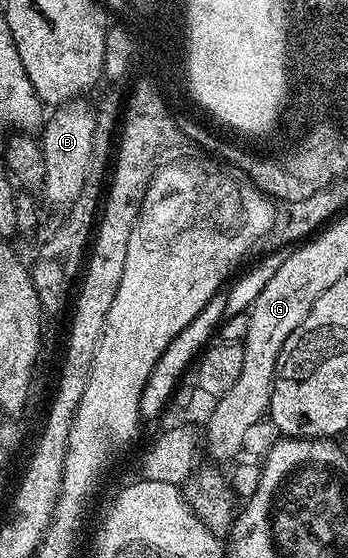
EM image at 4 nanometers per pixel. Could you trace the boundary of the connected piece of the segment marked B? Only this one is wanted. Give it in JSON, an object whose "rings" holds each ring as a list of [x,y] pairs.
{"rings":[[[75,99],[57,106],[51,113],[40,136],[42,154],[45,161],[45,179],[43,194],[47,199],[61,207],[68,207],[83,190],[87,178],[88,163],[92,155],[92,135],[95,134],[95,112],[84,103],[85,100]]]}

